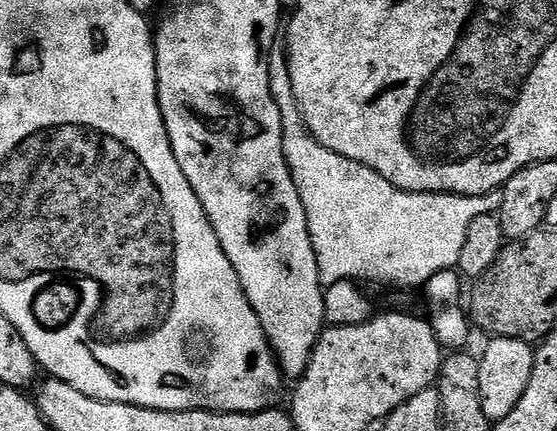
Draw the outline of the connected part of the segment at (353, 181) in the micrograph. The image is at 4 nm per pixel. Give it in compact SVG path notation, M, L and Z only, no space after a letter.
M282 24L272 35L273 50L267 54L269 83L271 96L275 96L275 104L279 104L279 116L283 120L283 152L295 180L299 200L303 200L303 208L307 212L309 239L315 248L322 287L370 278L373 282L390 282L393 286L421 288L431 280L431 276L454 269L459 252L463 252L463 244L467 241L467 228L471 228L471 220L475 220L475 216L500 211L503 204L501 191L493 190L489 194L412 194L383 180L379 172L323 148L323 144L309 135L295 100L295 91L291 89L291 72L285 51L287 30L288 27Z

